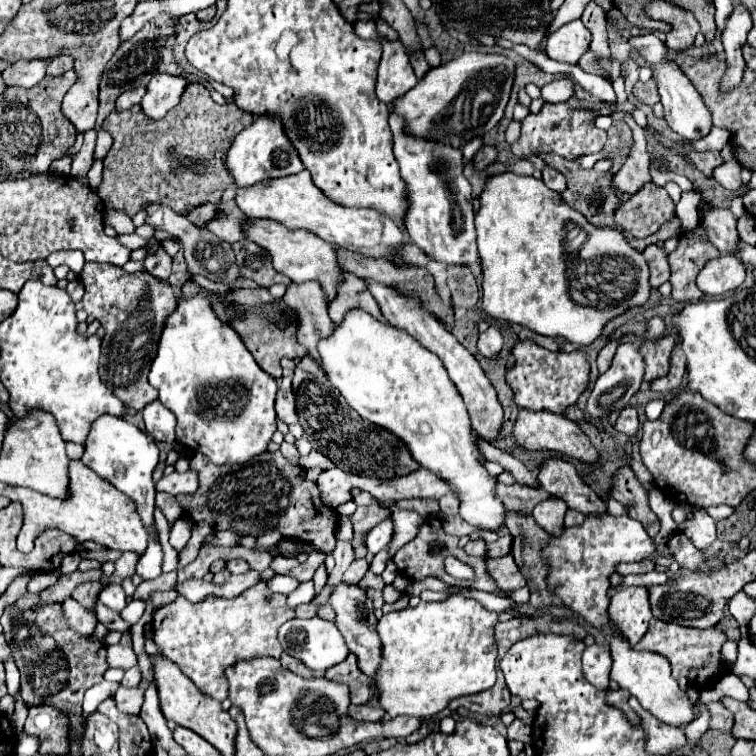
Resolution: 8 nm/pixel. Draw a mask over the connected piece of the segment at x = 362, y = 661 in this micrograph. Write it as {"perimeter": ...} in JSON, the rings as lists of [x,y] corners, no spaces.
{"perimeter":[[[340,583],[334,589],[328,605],[334,607],[334,611],[336,611],[336,627],[344,635],[350,651],[356,655],[358,669],[370,679],[370,685],[372,685],[372,701],[376,701],[380,693],[374,687],[374,679],[376,679],[376,671],[378,671],[380,661],[382,661],[382,643],[380,643],[380,635],[376,631],[376,617],[374,617],[372,601],[368,601],[366,593],[358,585],[344,585],[344,583]]]}

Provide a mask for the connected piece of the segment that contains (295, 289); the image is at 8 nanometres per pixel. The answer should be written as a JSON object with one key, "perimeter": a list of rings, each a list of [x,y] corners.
{"perimeter":[[[312,281],[302,285],[292,283],[284,295],[284,303],[296,307],[296,313],[300,313],[300,331],[298,331],[300,343],[308,349],[310,357],[320,359],[318,341],[330,337],[334,331],[320,285]]]}

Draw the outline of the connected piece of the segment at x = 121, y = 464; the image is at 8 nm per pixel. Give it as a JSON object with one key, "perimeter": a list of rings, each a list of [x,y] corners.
{"perimeter":[[[102,415],[92,425],[82,459],[84,459],[84,465],[96,471],[102,479],[106,479],[118,491],[130,495],[136,501],[138,513],[144,525],[148,527],[148,531],[152,531],[154,529],[152,525],[154,523],[154,499],[156,499],[156,487],[154,487],[152,473],[158,465],[158,447],[154,439],[142,433],[132,423],[128,423],[126,419],[116,419],[114,415]]]}

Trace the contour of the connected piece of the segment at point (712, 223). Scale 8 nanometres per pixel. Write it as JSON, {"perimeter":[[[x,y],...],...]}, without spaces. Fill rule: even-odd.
{"perimeter":[[[714,205],[706,211],[700,211],[700,217],[708,231],[710,241],[720,249],[720,253],[736,255],[738,243],[740,243],[740,235],[736,229],[736,217],[728,209],[718,209]]]}

